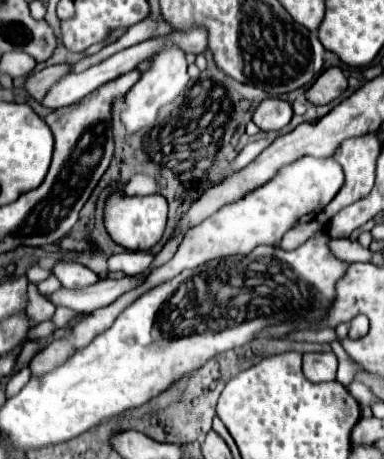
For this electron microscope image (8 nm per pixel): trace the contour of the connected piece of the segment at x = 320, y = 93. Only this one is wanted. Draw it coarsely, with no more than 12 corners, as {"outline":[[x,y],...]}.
{"outline":[[329,67],[307,89],[313,105],[327,105],[347,89],[339,67]]}

